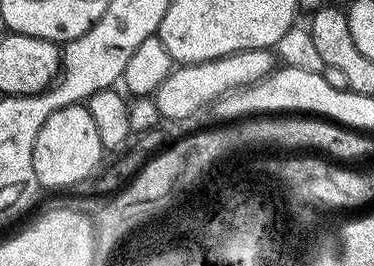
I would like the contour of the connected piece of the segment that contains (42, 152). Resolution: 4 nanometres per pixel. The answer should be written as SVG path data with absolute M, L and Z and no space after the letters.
M79 103L60 108L51 114L51 118L47 118L47 122L43 122L43 126L39 126L39 138L35 138L33 151L35 178L45 190L72 189L83 178L87 178L87 174L95 171L102 155L99 133L88 107Z

